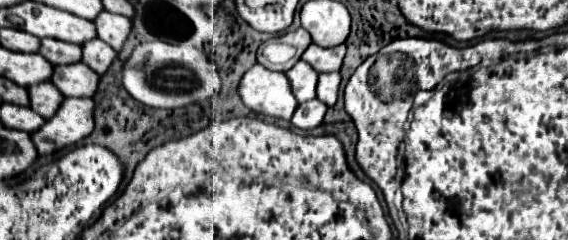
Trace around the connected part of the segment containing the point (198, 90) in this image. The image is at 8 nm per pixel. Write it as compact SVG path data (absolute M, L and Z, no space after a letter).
M165 41L141 43L123 67L123 87L133 99L153 109L175 109L201 103L221 91L217 65L195 47L171 45Z

